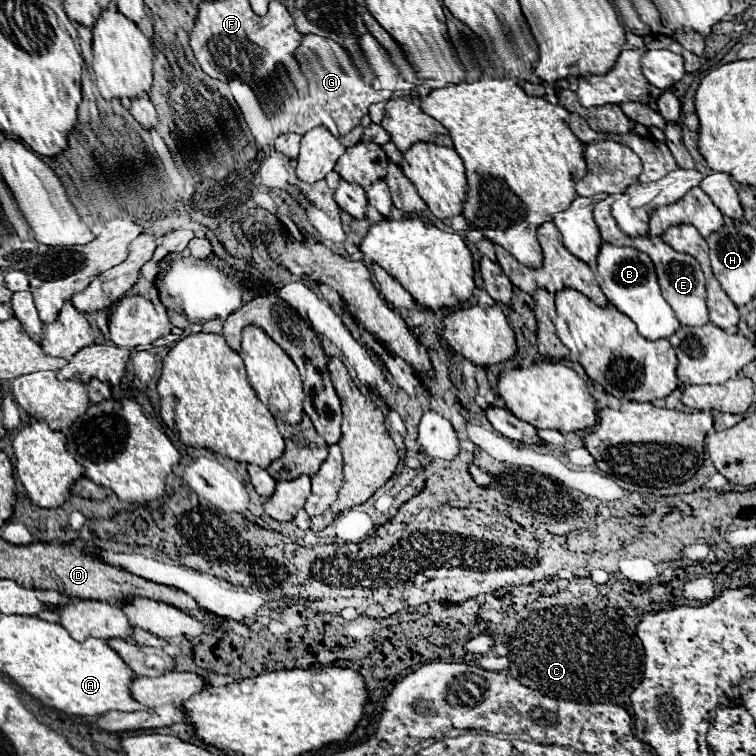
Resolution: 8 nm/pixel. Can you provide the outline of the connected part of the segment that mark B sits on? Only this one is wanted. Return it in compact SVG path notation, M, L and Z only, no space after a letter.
M602 244L598 254L598 276L604 282L604 294L612 306L616 306L620 312L624 312L636 326L638 332L646 340L660 340L670 338L678 328L680 322L670 308L670 304L662 298L656 272L652 266L652 260L628 246L614 246L614 244Z

